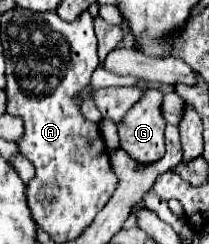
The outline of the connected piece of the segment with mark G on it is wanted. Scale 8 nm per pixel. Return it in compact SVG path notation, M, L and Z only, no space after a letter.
M144 88L142 98L130 108L124 120L118 124L118 136L122 148L136 162L154 162L164 156L164 128L160 88Z

